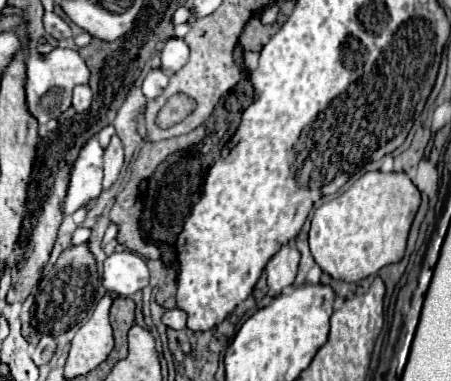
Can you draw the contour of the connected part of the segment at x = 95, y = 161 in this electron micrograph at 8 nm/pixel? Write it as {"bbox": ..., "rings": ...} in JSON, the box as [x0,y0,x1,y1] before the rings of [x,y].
{"bbox":[64,136,104,214],"rings":[[[98,136],[80,150],[74,170],[70,174],[70,186],[64,200],[64,214],[72,214],[80,206],[86,206],[102,192],[102,154],[104,150],[98,144]]]}

